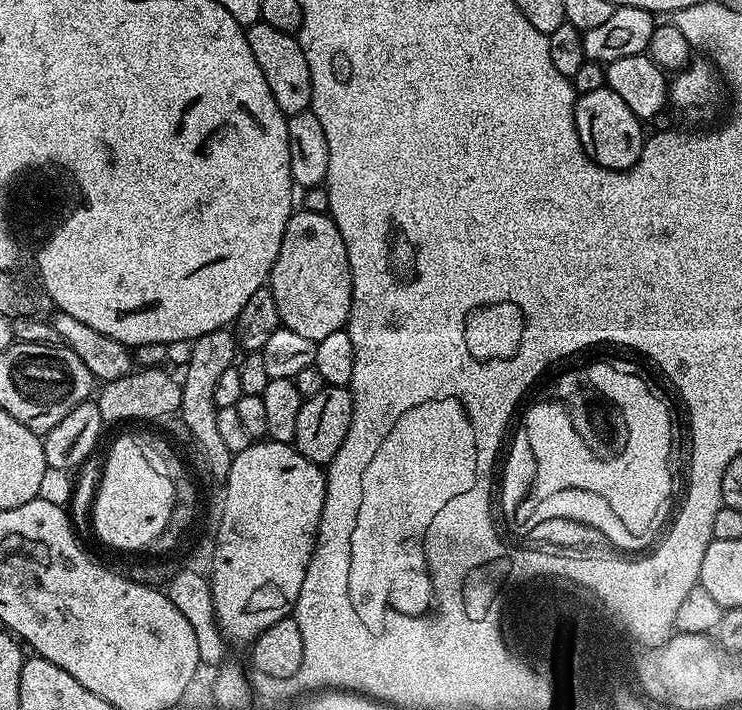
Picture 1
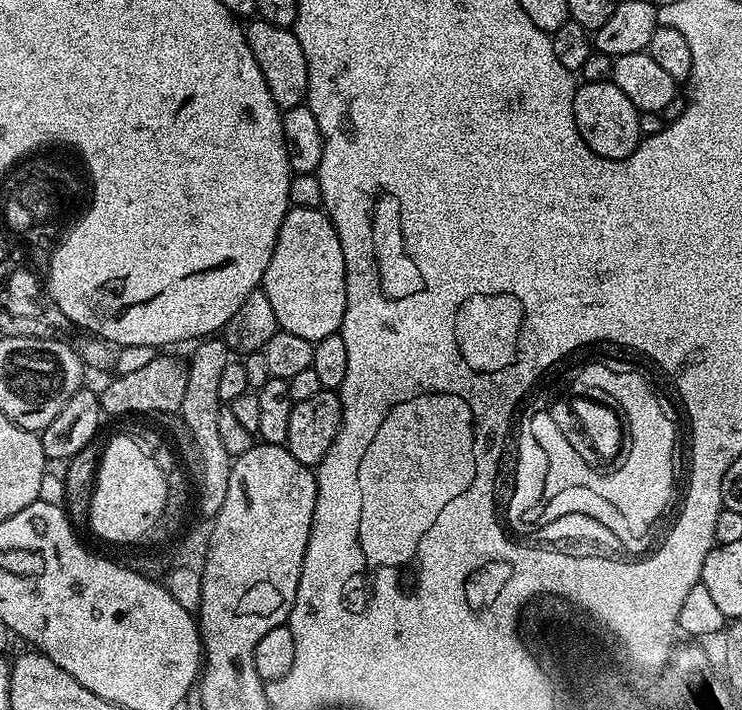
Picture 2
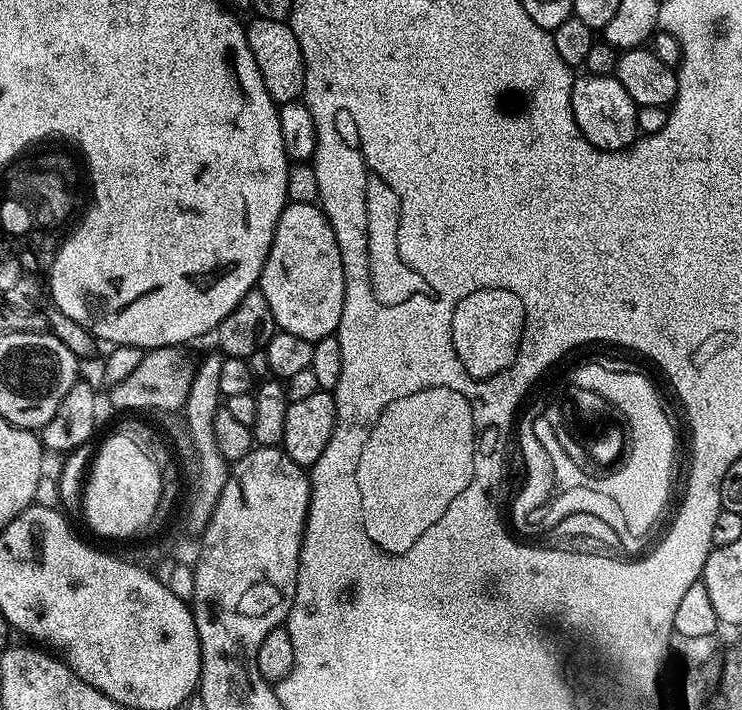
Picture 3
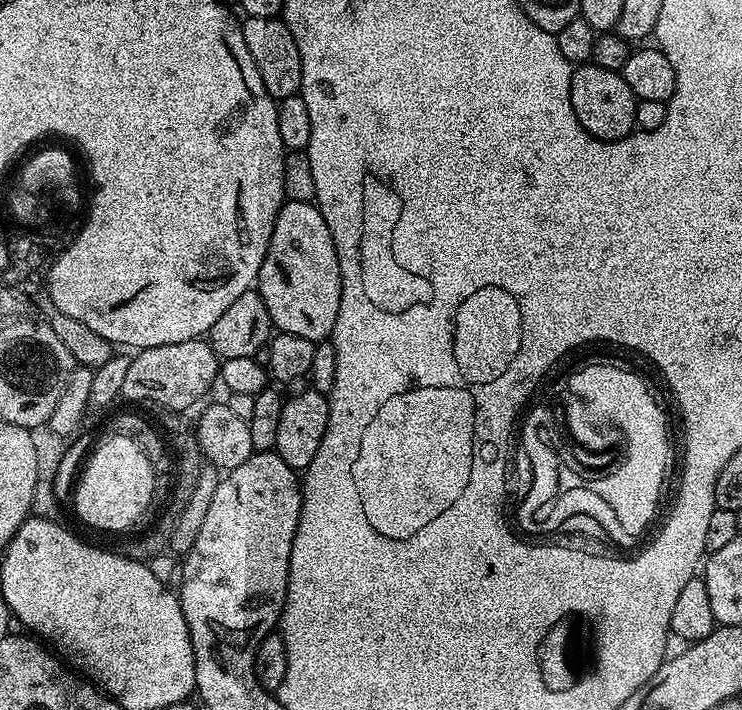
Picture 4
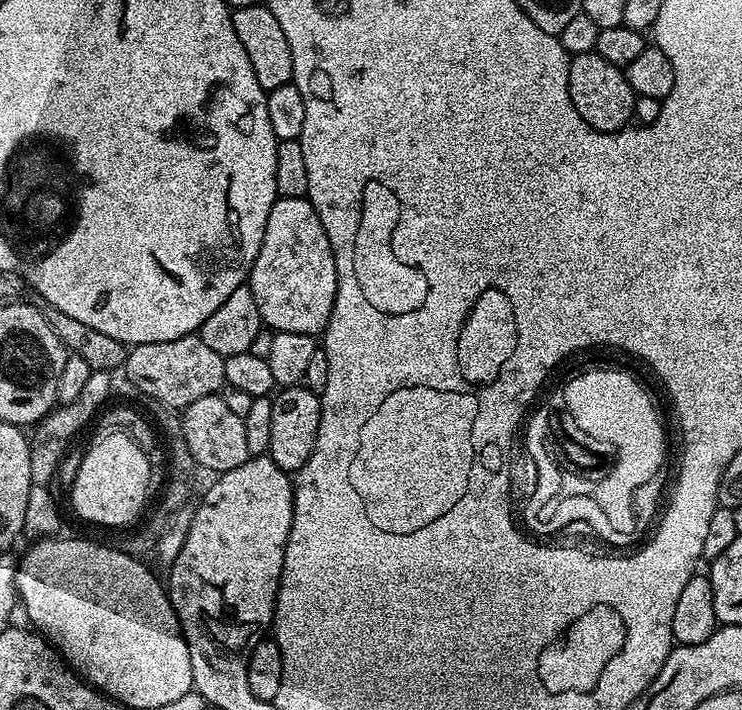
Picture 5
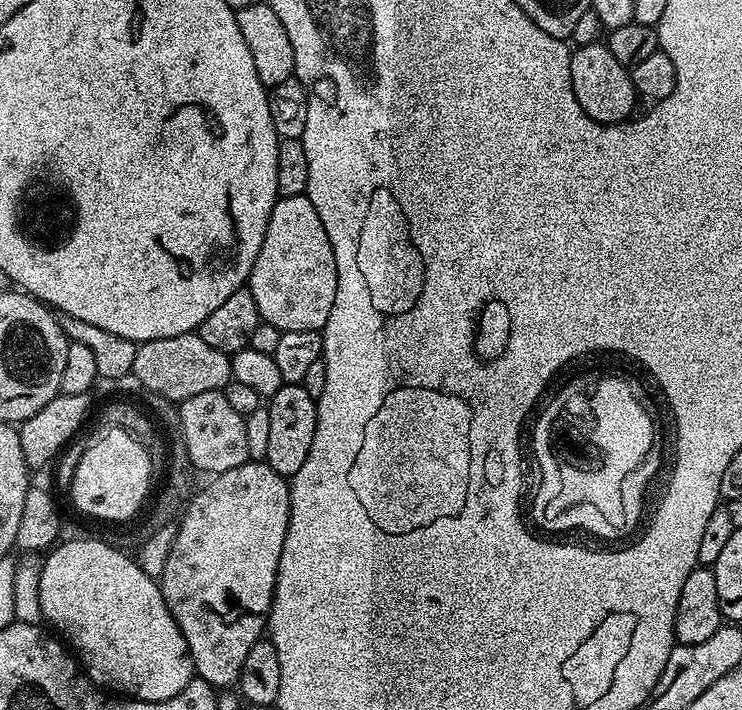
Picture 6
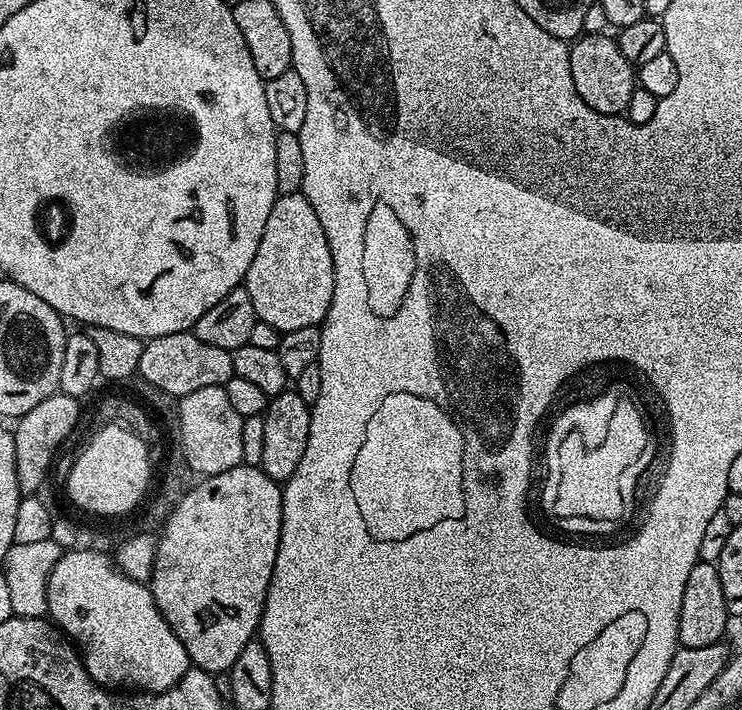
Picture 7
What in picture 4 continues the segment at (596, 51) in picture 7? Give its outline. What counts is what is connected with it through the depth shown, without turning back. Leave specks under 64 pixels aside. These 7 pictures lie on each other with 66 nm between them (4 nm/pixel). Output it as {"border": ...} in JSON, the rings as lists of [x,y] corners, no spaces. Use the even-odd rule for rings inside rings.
{"border":[[[591,62],[579,65],[572,73],[570,102],[574,106],[578,122],[582,122],[584,129],[599,140],[605,142],[628,140],[637,127],[638,101],[619,72],[611,72]]]}

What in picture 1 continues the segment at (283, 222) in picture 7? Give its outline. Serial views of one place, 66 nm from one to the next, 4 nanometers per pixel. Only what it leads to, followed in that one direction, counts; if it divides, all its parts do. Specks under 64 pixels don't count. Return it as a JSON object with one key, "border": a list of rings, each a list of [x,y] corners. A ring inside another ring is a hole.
{"border":[[[293,211],[286,222],[286,234],[282,234],[282,250],[278,250],[278,258],[272,267],[270,287],[278,306],[281,325],[294,330],[294,334],[302,334],[302,338],[310,338],[315,342],[326,338],[326,334],[341,331],[347,325],[352,309],[352,275],[348,269],[346,242],[342,242],[342,234],[338,234],[338,226],[331,216]]]}

